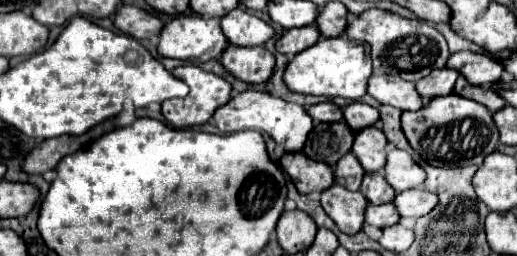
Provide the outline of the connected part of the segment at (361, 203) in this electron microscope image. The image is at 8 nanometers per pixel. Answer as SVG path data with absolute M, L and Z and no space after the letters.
M332 184L320 194L320 204L342 232L356 234L356 230L362 228L368 202L360 192L350 192L344 186Z

